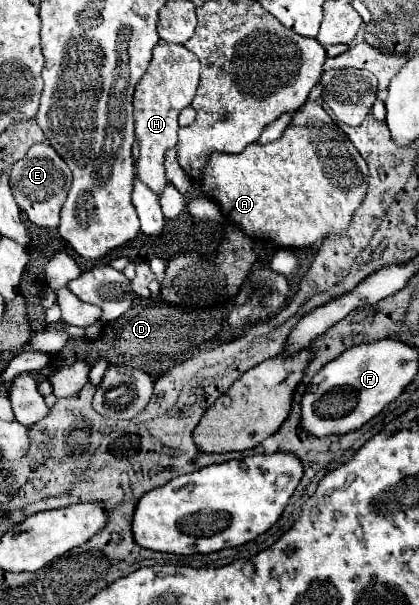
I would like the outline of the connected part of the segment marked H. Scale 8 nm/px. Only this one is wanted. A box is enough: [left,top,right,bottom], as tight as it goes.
[133,41,199,195]

